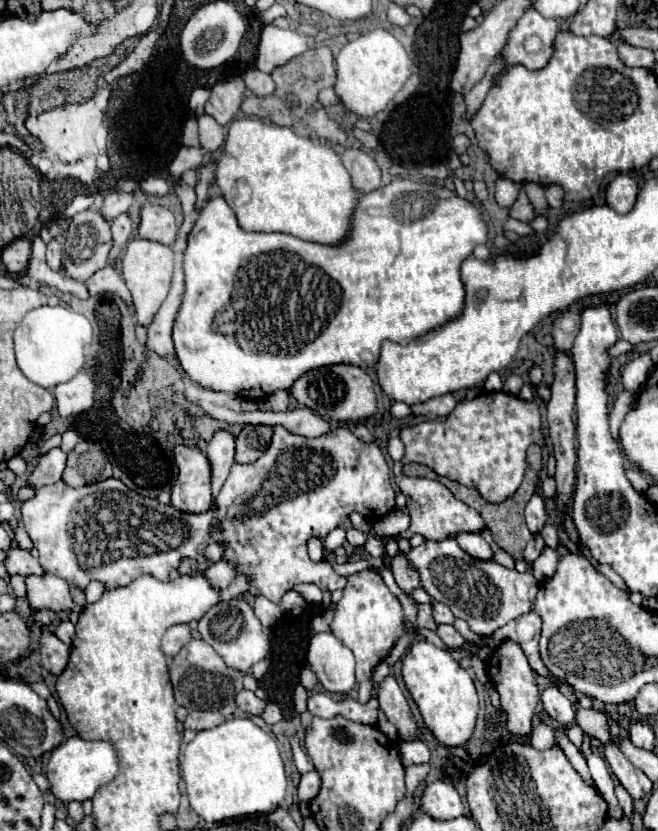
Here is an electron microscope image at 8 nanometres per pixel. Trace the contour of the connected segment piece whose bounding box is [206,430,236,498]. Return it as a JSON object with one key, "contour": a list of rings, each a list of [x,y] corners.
{"contour":[[[220,430],[214,434],[212,442],[208,444],[208,450],[206,450],[206,456],[208,456],[208,462],[210,462],[210,468],[212,468],[212,496],[216,498],[228,472],[230,472],[230,466],[234,464],[234,436],[226,430]]]}

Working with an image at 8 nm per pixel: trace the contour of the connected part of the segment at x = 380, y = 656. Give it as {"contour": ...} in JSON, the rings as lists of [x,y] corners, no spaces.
{"contour":[[[372,570],[356,572],[348,578],[344,588],[344,596],[334,606],[334,622],[332,634],[342,640],[356,656],[356,682],[358,682],[358,700],[366,702],[370,698],[370,678],[378,662],[382,662],[396,640],[404,634],[402,628],[402,606],[398,598],[386,588],[382,578]]]}

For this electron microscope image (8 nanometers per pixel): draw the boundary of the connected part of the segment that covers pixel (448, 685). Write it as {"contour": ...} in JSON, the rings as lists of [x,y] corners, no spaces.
{"contour":[[[416,640],[402,658],[402,676],[426,728],[446,746],[466,744],[474,732],[478,714],[478,694],[470,674],[448,652],[426,640]]]}

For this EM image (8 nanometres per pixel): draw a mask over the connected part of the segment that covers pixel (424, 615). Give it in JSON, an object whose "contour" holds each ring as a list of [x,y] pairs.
{"contour":[[[418,604],[418,618],[416,618],[420,628],[436,630],[436,622],[432,618],[432,604]]]}

